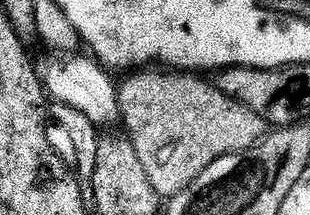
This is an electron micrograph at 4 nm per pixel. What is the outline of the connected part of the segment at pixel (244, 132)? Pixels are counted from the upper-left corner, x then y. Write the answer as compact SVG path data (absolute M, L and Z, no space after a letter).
M136 67L121 77L116 86L119 120L124 121L123 132L161 198L185 189L214 159L249 149L266 132L262 115L222 95L215 84L207 85L195 72Z

